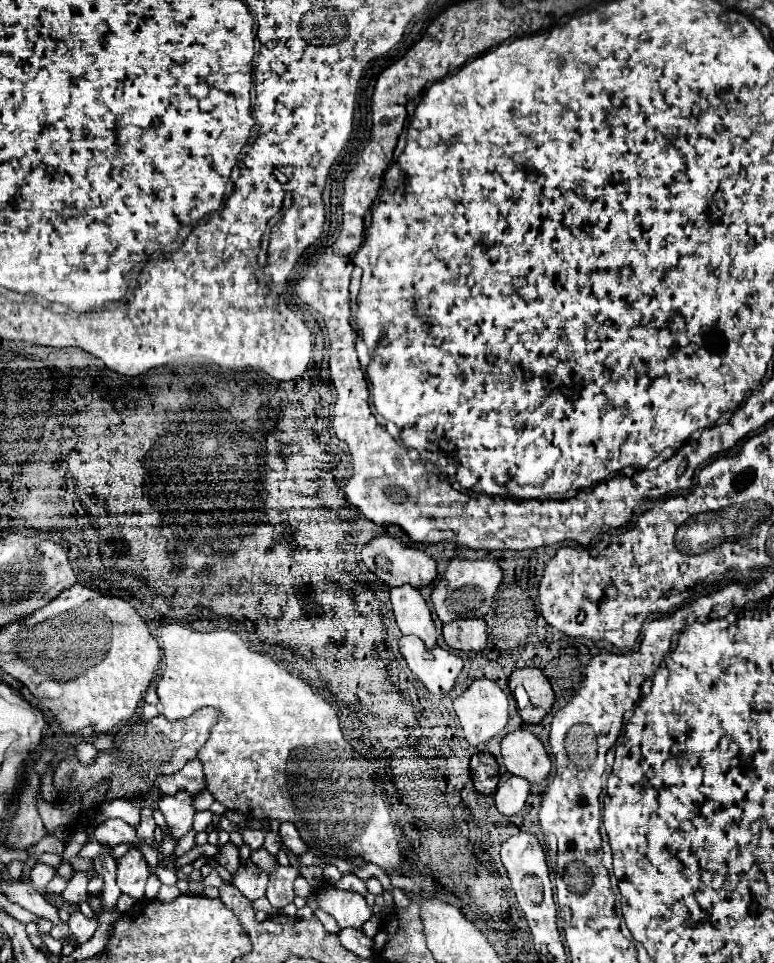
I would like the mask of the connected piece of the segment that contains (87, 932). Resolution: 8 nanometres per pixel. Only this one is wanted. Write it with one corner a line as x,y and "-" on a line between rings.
72,909
70,919
68,919
68,927
70,927
72,935
78,939
78,943
84,943
94,935
94,931
98,927
98,919
96,917
86,917
78,909

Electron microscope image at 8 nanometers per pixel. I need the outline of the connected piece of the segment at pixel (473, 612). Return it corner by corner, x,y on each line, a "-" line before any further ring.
450,559
446,573
434,581
432,601
436,607
436,615
442,623
450,623
456,619
474,619
484,617
494,601
498,585
502,581
502,569
488,559
468,561
468,559

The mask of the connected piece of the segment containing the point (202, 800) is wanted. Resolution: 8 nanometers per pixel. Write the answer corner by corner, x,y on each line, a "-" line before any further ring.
206,789
193,795
193,807
195,811
204,811
206,807
210,807
214,802
214,798

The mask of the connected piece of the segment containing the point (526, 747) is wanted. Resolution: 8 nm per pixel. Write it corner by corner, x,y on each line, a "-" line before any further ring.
518,729
508,733
502,743
502,759
508,773
522,777
530,783
540,783
548,777
552,761
540,743
530,731

